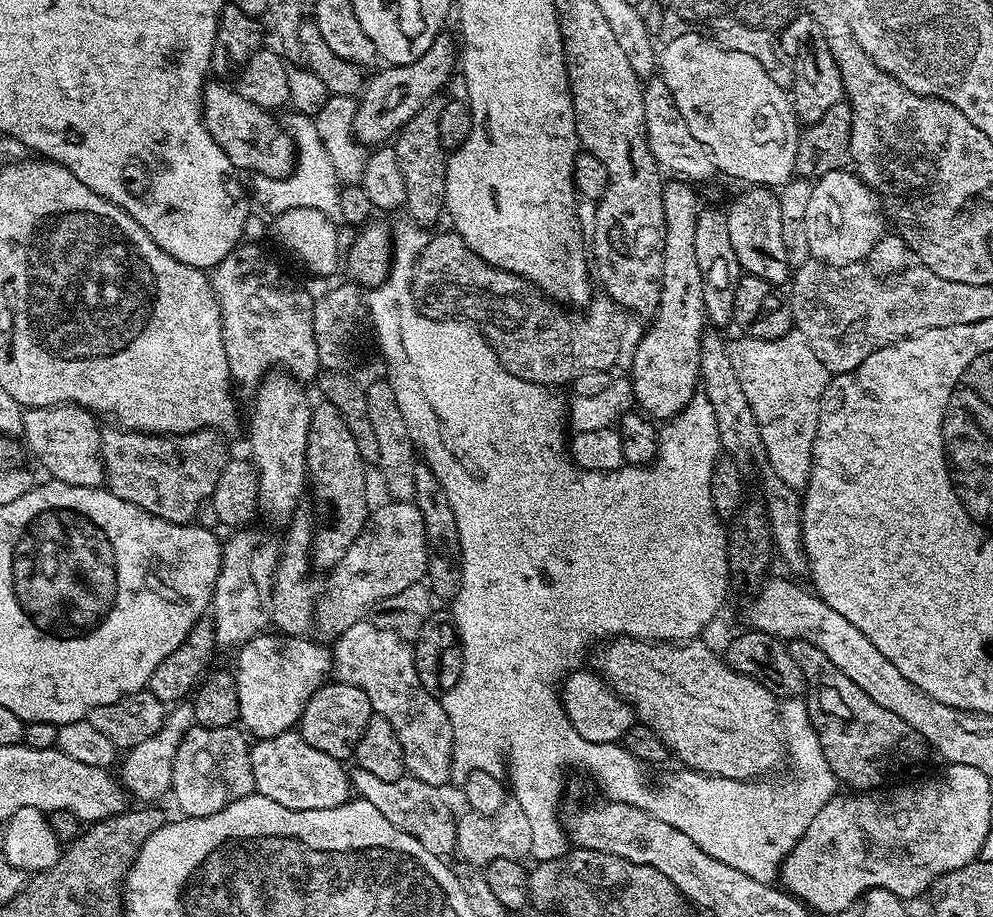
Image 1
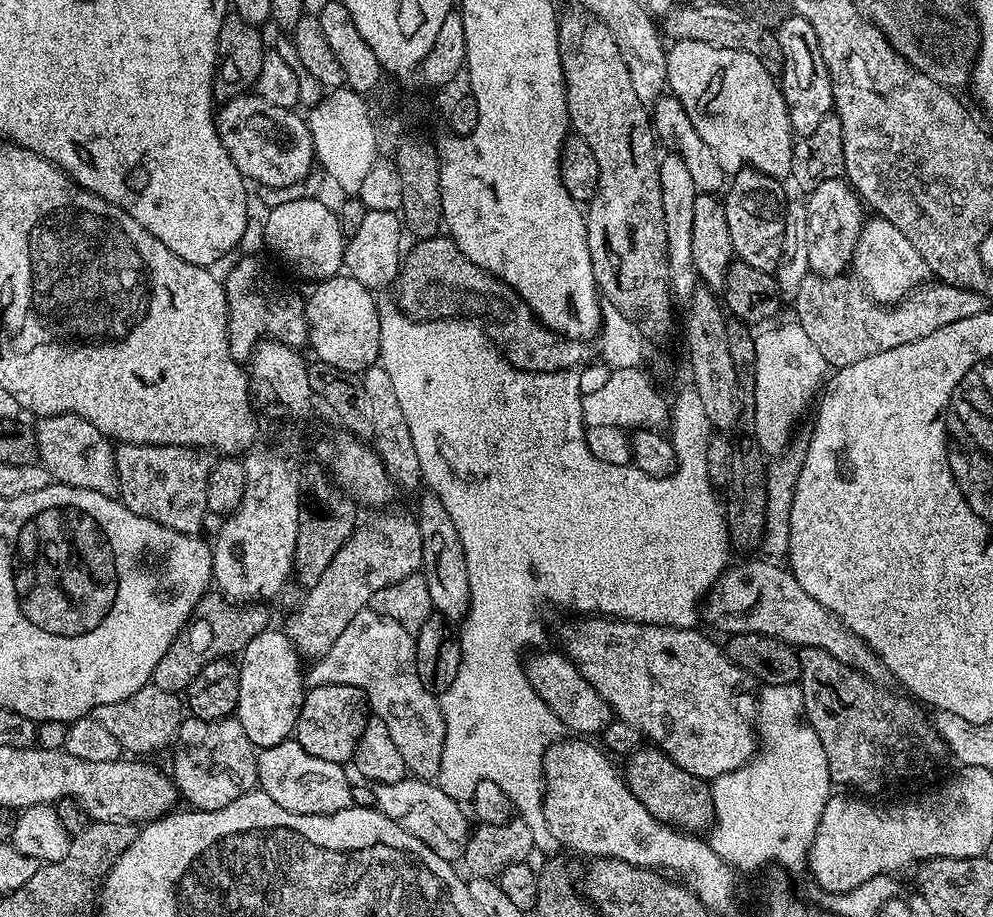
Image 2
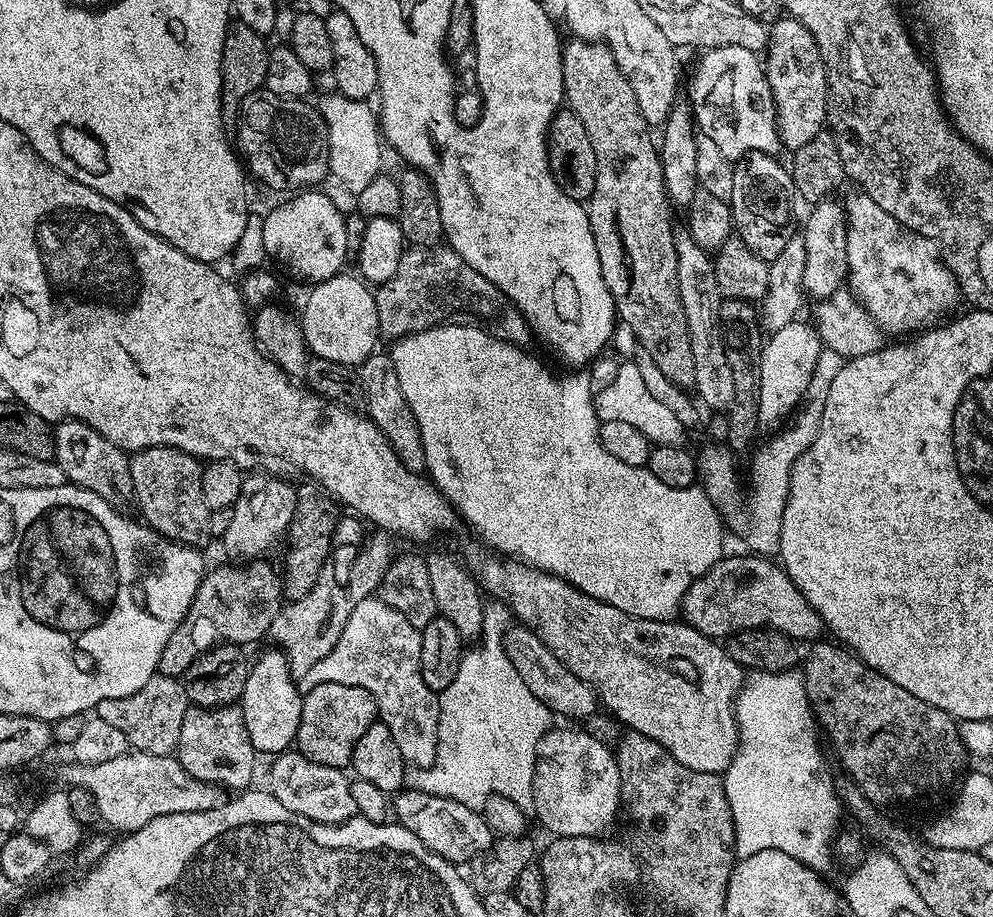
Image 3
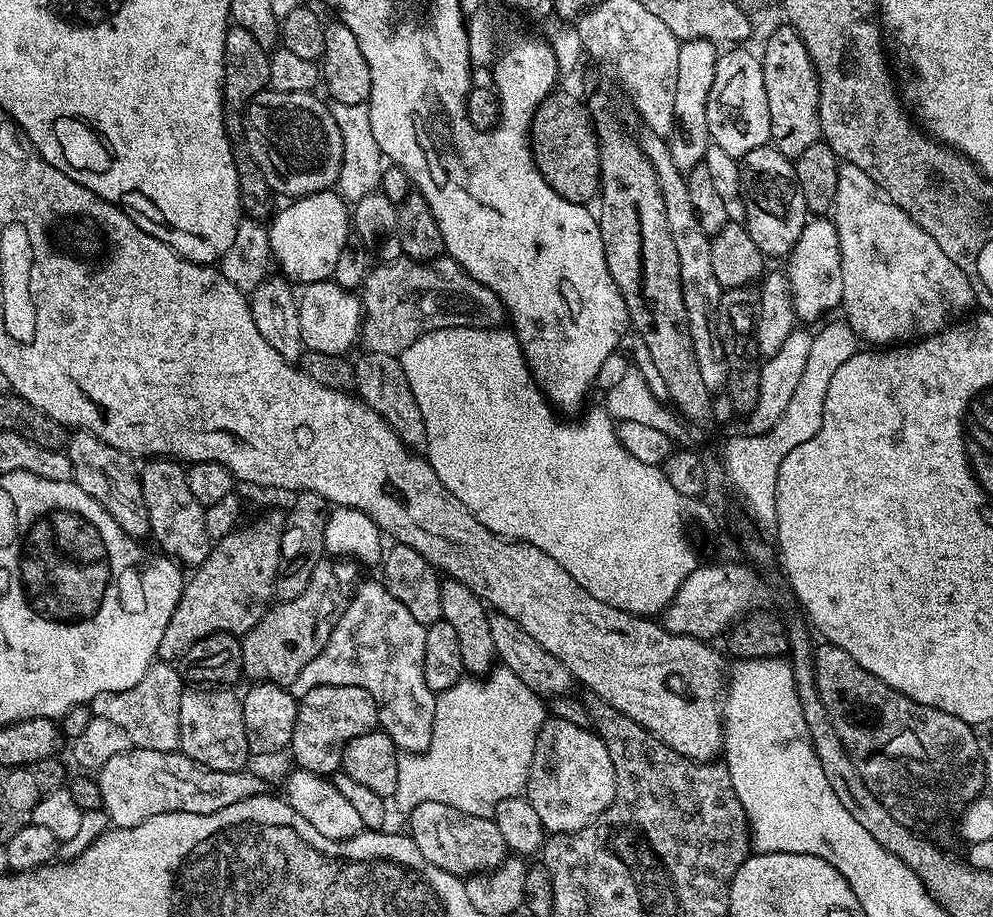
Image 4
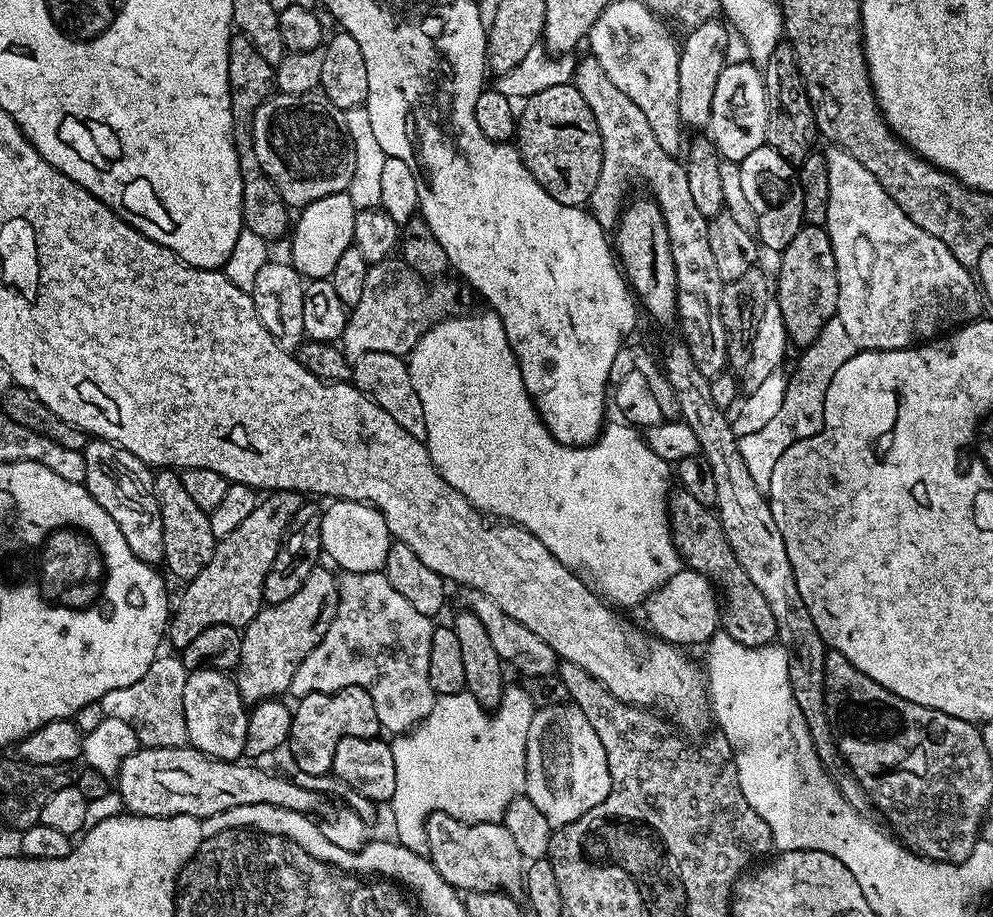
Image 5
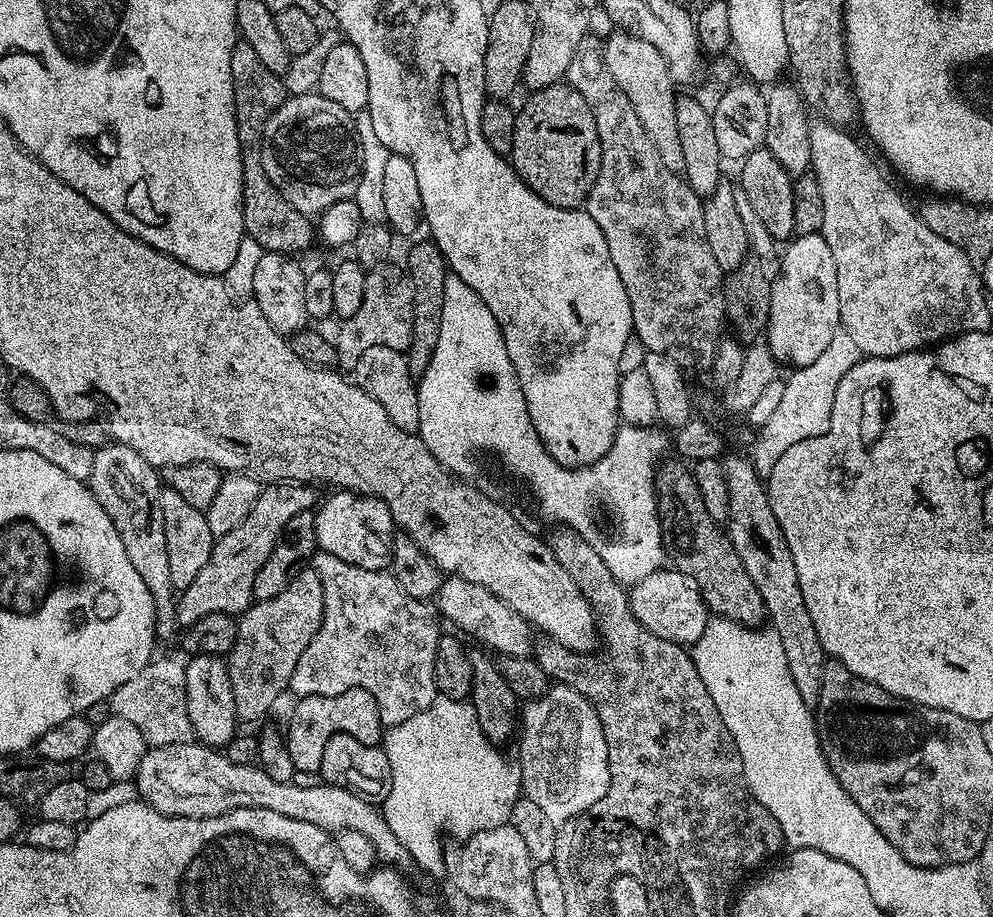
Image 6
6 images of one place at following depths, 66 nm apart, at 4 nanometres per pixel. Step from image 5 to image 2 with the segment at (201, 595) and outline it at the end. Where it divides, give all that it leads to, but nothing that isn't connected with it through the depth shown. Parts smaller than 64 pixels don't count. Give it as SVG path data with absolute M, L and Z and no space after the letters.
M219 594L205 595L193 610L192 619L174 638L170 650L166 650L166 654L162 654L161 660L158 661L158 666L154 666L150 683L167 692L183 693L190 686L190 682L198 678L198 670L202 670L202 666L243 653L250 638L269 627L268 612L264 608L267 607L248 606L241 610L235 603L225 600Z

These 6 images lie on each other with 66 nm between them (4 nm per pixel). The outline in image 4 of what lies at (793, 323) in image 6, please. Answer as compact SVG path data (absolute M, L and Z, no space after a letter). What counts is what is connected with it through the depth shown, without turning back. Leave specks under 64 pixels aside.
M812 218L802 230L798 242L787 257L786 275L792 291L792 305L797 321L816 320L831 308L842 304L842 254L838 242L838 230L831 219Z

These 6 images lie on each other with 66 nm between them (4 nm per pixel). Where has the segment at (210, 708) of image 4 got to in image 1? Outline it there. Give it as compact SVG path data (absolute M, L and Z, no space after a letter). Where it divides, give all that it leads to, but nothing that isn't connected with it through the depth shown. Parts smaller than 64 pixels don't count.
M194 726L182 738L178 746L178 754L174 754L174 770L172 771L171 795L176 795L176 804L184 816L209 816L218 814L230 802L238 802L238 798L253 795L256 783L250 766L250 740L239 727L231 728L202 728Z

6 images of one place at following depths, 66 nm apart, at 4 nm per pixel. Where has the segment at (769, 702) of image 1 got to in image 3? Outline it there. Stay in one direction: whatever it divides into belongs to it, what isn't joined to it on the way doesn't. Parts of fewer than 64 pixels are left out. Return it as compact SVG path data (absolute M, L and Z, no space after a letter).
M473 542L464 556L468 571L476 577L481 589L499 603L508 605L509 613L515 619L517 616L520 619L517 621L530 629L552 651L554 658L561 660L575 676L592 687L597 701L625 729L649 736L675 760L682 762L682 766L690 766L690 770L727 772L740 742L734 694L744 687L746 672L738 662L734 662L734 658L730 658L723 643L672 618L647 620L626 614L618 610L618 606L590 598L590 594L550 572L529 568L513 557L491 551L479 543Z

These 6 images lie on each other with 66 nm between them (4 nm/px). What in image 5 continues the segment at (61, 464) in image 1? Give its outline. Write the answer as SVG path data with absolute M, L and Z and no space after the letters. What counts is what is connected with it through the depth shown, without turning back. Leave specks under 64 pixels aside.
M89 439L82 451L86 462L83 485L94 502L98 502L98 506L102 506L102 510L114 518L118 530L122 530L122 538L126 538L126 546L134 550L138 559L153 566L159 565L164 559L162 514L156 497L153 469L130 454L130 450L111 444L108 440Z

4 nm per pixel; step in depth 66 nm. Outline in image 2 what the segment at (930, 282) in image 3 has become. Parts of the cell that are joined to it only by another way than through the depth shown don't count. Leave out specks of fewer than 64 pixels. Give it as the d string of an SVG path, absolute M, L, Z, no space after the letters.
M879 218L865 219L864 228L854 246L850 268L855 279L864 285L865 292L877 304L885 306L898 304L901 300L905 300L930 276L922 254L914 250L914 242L910 242L910 238L906 238L906 234L898 230L898 226L890 226L890 222Z

